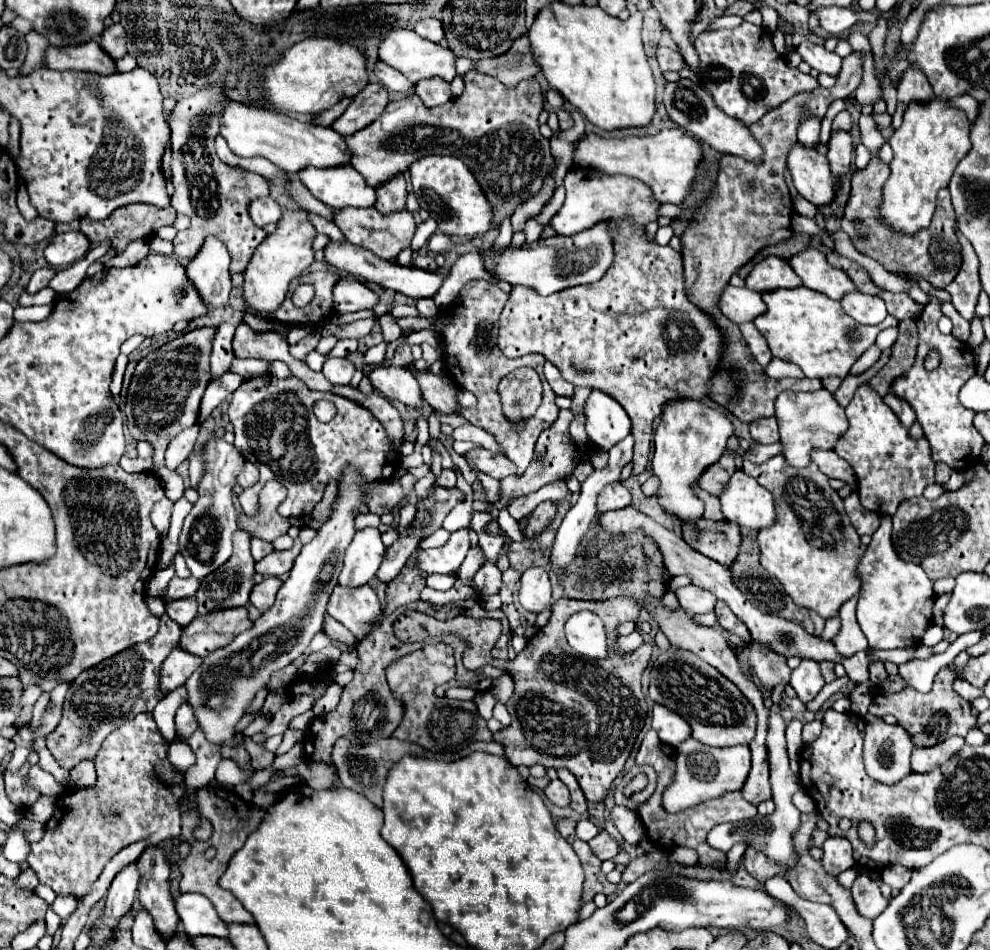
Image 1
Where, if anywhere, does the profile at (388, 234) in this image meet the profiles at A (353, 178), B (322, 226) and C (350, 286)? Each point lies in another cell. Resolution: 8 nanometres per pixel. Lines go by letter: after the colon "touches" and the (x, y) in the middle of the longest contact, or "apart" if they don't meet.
A: touches (354, 207)
B: touches (340, 230)
C: apart

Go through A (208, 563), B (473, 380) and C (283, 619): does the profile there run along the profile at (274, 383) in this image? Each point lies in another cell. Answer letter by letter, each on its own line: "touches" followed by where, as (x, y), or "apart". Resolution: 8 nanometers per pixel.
A: touches (239, 451)
B: apart
C: touches (356, 471)

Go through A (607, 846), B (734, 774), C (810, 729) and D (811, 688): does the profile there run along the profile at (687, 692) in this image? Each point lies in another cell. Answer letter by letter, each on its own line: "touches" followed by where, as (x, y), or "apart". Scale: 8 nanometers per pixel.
A: apart
B: touches (716, 746)
C: apart
D: apart

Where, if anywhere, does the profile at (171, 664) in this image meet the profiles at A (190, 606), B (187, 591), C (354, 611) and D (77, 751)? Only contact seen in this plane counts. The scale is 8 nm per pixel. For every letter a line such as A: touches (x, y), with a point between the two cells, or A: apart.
A: apart
B: apart
C: apart
D: touches (161, 669)

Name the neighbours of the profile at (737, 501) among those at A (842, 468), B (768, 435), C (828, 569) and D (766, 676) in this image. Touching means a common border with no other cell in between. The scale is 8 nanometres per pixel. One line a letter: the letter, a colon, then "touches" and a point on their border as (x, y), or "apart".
A: apart
B: apart
C: touches (770, 493)
D: apart

